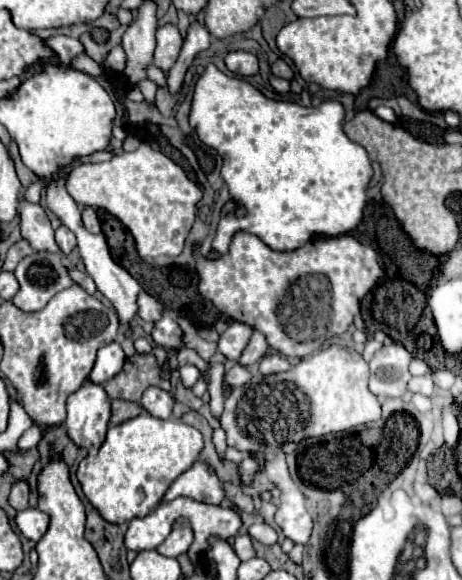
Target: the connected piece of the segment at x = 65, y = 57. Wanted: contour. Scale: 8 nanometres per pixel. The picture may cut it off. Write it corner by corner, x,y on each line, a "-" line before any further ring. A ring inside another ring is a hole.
65,35
49,37
49,39
47,39
47,43
49,43
49,47
55,51
55,55
57,55
59,63
61,63
61,65
65,65
65,67
71,67
73,59
75,59
75,57
79,57
79,55
85,51
79,39
65,37

